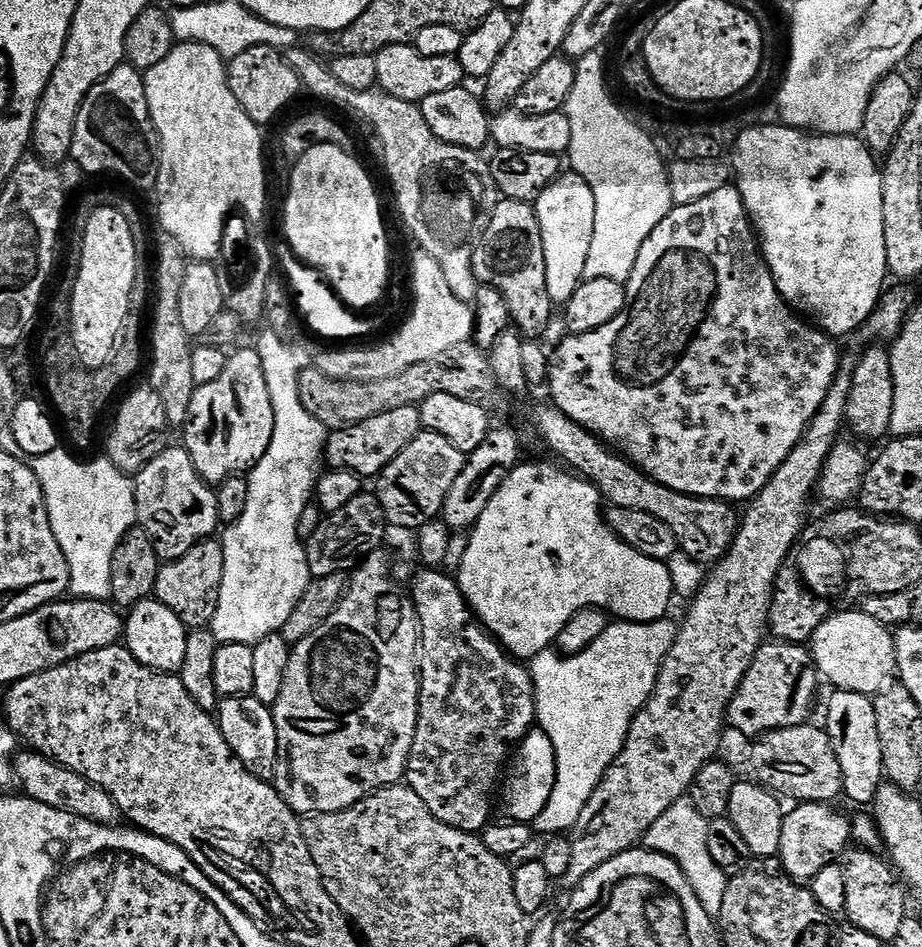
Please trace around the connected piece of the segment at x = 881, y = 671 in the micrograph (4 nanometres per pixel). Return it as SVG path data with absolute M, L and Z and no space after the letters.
M862 610L856 612L840 612L837 616L829 615L816 630L810 641L810 651L816 663L816 670L826 681L829 680L833 689L841 692L857 692L869 698L875 698L887 688L893 687L898 680L896 661L896 638L889 625L870 618Z

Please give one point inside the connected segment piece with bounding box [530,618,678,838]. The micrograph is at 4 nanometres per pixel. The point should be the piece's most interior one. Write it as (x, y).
(585, 704)

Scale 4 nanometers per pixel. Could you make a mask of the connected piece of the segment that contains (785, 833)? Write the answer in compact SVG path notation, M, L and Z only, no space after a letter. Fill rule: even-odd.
M800 802L795 805L793 812L789 811L782 822L782 842L778 859L786 874L797 884L807 885L822 870L822 866L837 863L845 855L846 849L852 840L852 820L844 817L842 813L835 812L831 803L809 804Z

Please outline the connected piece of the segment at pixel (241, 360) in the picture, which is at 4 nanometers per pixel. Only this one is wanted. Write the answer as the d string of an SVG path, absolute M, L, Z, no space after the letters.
M255 347L239 348L229 355L222 374L218 374L214 382L206 382L196 387L194 398L190 398L190 414L182 429L182 446L194 462L194 470L198 470L202 479L213 486L221 485L231 476L243 477L251 473L256 463L266 454L270 438L274 438L274 406L270 402L270 386L266 386L262 358Z

